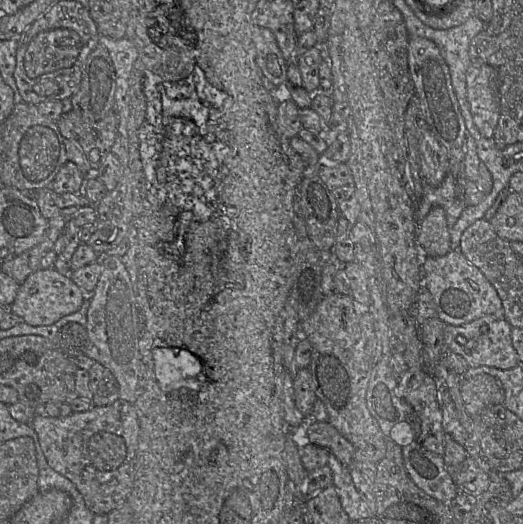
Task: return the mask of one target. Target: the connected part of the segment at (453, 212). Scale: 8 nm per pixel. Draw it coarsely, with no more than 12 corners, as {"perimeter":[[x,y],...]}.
{"perimeter":[[450,171],[437,187],[424,183],[415,205],[417,223],[434,206],[449,229],[466,207],[464,188]]}

